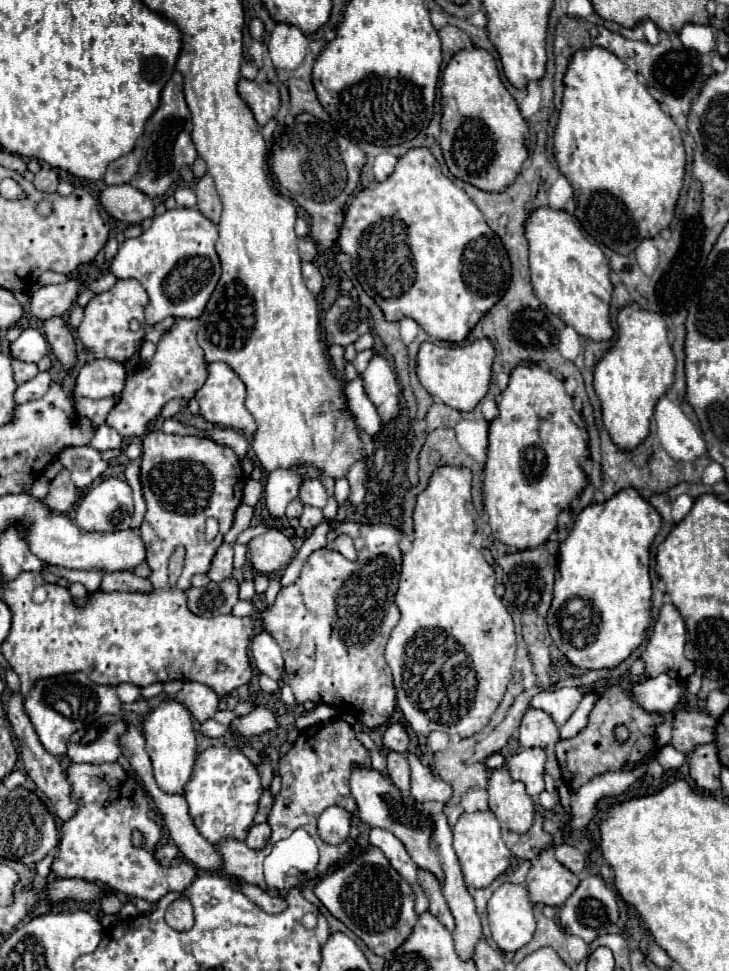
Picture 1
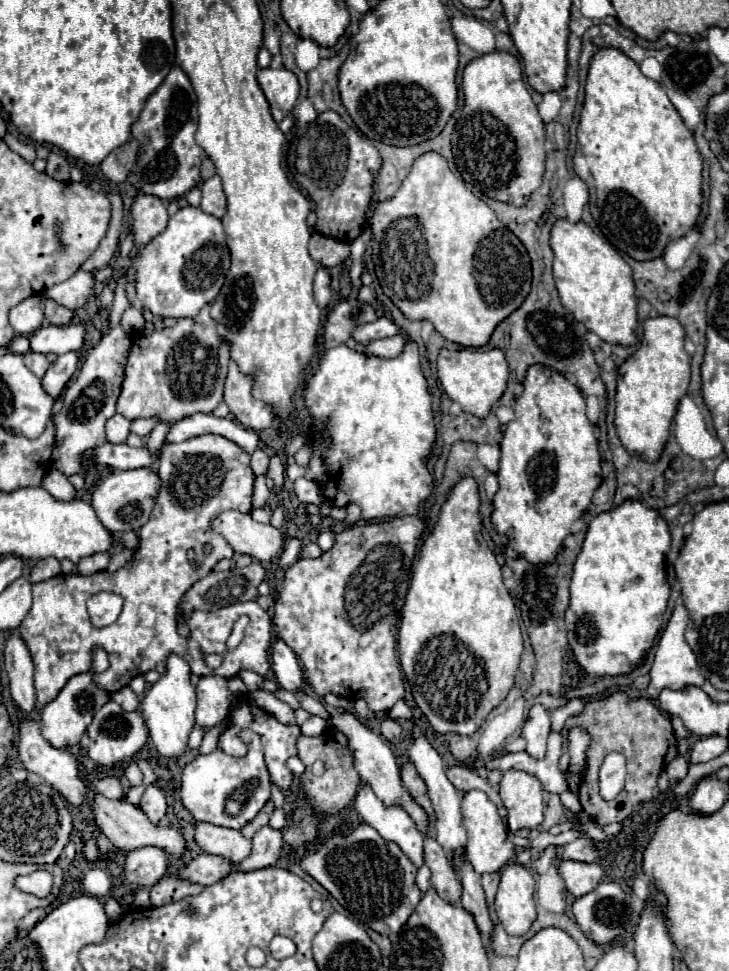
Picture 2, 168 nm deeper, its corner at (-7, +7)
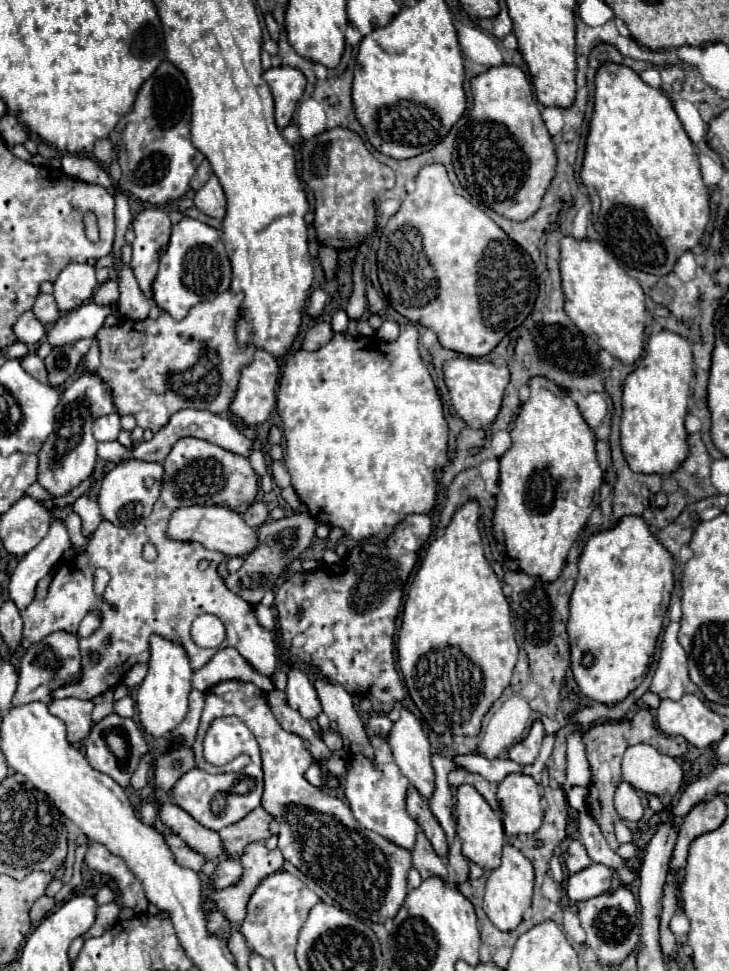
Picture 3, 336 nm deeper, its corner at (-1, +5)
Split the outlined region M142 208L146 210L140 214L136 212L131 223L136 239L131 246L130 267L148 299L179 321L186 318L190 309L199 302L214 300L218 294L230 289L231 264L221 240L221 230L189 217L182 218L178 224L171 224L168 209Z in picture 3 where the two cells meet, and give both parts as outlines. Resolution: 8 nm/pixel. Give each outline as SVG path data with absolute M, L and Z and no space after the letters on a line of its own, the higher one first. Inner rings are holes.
M144 206L140 214L134 214L131 228L135 238L132 242L130 262L134 277L144 295L151 299L151 282L158 271L159 253L167 246L171 236L169 210L163 207Z
M184 217L171 227L167 246L159 253L158 271L151 282L151 300L160 310L179 321L199 302L214 300L231 284L231 264L221 240L221 230L199 219Z

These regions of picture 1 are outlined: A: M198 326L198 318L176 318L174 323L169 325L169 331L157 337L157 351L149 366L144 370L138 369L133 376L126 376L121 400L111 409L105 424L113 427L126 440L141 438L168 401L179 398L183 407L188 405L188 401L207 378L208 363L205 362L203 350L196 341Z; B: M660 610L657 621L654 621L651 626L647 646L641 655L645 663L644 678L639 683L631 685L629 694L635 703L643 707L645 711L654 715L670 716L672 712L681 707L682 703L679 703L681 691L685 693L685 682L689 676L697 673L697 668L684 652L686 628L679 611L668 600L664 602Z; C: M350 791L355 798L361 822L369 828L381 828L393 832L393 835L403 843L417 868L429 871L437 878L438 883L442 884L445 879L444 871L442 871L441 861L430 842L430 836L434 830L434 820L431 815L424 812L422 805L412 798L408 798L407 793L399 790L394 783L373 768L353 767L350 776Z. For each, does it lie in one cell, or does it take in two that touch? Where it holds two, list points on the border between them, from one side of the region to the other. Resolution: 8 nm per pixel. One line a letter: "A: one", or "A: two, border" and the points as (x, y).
A: one
B: two, border (644, 676), (655, 676), (665, 673), (684, 683)
C: one

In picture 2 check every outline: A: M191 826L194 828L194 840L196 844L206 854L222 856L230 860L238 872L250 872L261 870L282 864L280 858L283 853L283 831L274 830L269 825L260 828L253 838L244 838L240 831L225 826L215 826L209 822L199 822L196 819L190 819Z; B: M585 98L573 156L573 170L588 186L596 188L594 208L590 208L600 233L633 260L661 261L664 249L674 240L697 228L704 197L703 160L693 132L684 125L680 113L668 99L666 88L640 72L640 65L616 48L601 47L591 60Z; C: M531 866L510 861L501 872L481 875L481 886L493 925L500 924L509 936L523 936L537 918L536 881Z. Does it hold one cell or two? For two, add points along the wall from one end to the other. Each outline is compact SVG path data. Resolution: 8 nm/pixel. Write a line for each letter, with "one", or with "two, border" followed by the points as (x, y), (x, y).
A: two, border (251, 839), (250, 851), (235, 867)
B: one
C: two, border (501, 872), (493, 900), (494, 913), (499, 923)

